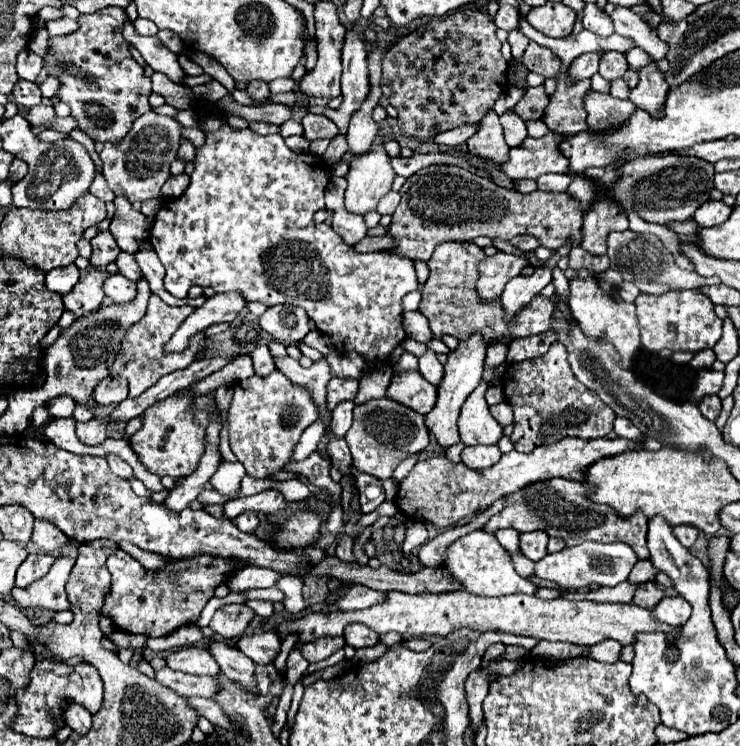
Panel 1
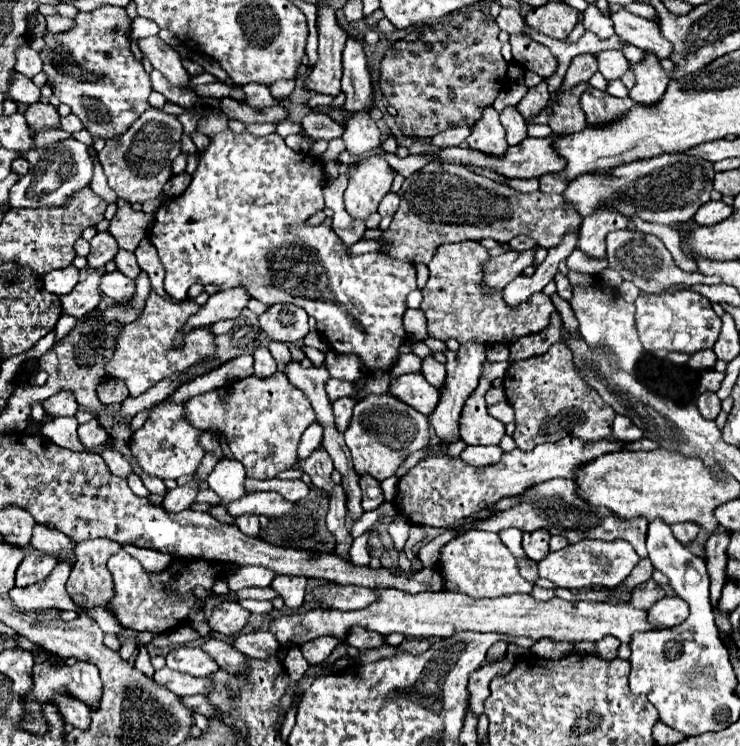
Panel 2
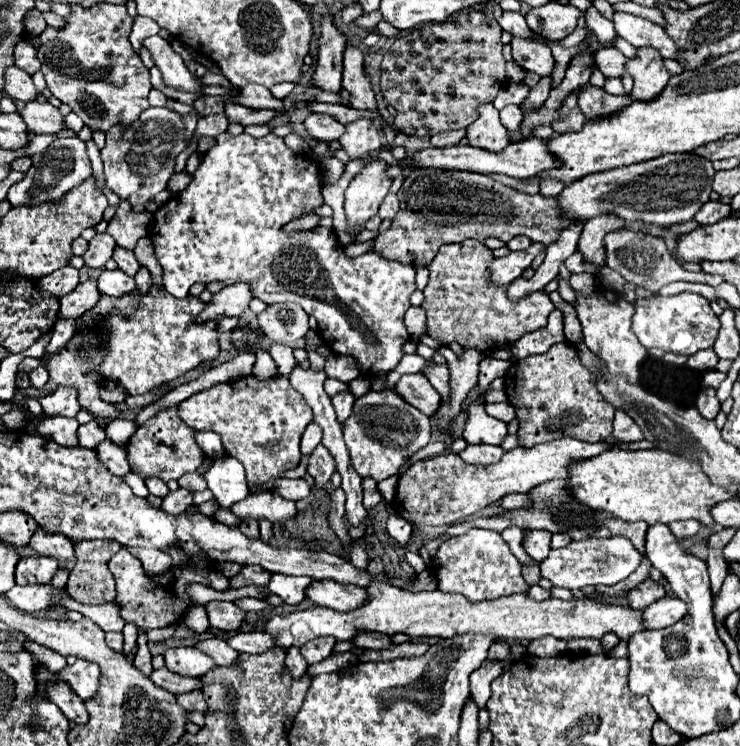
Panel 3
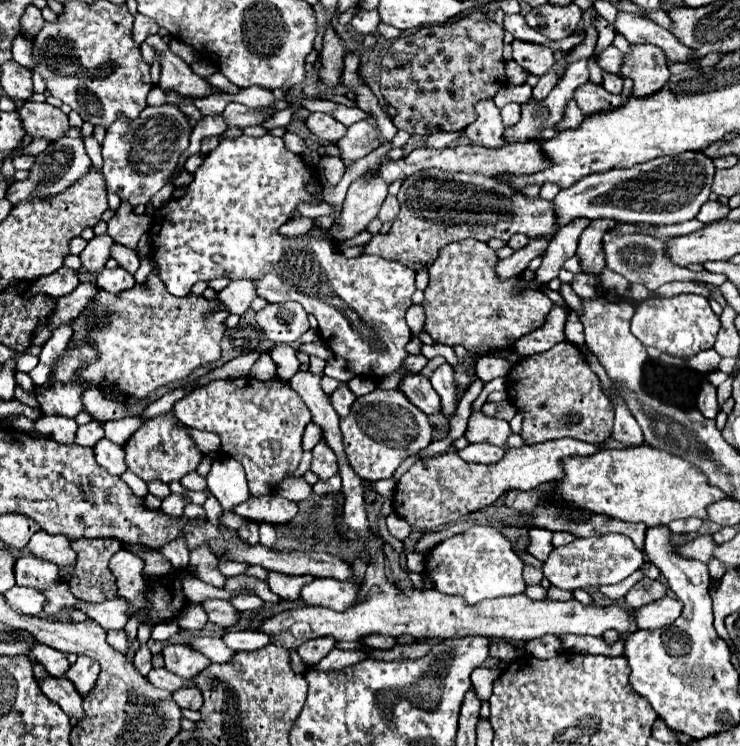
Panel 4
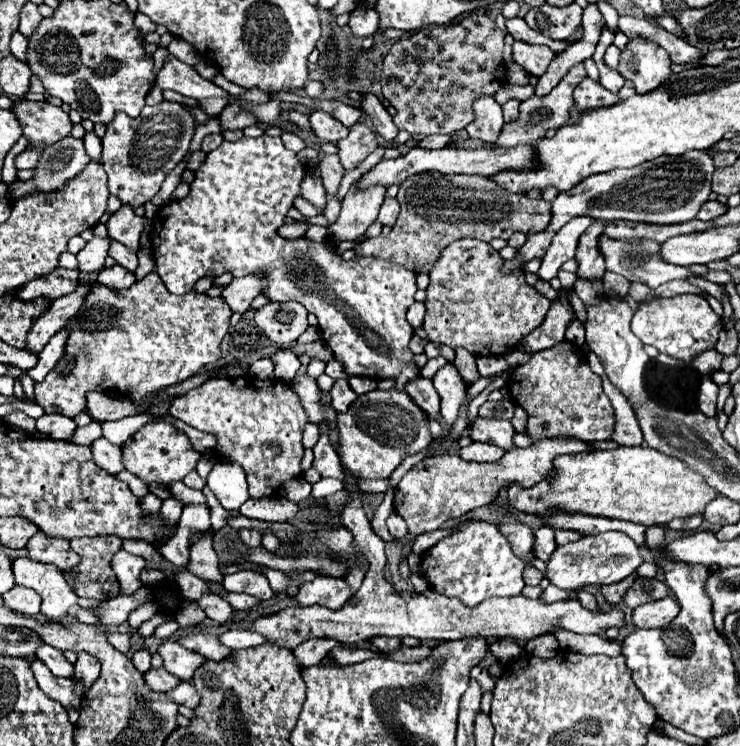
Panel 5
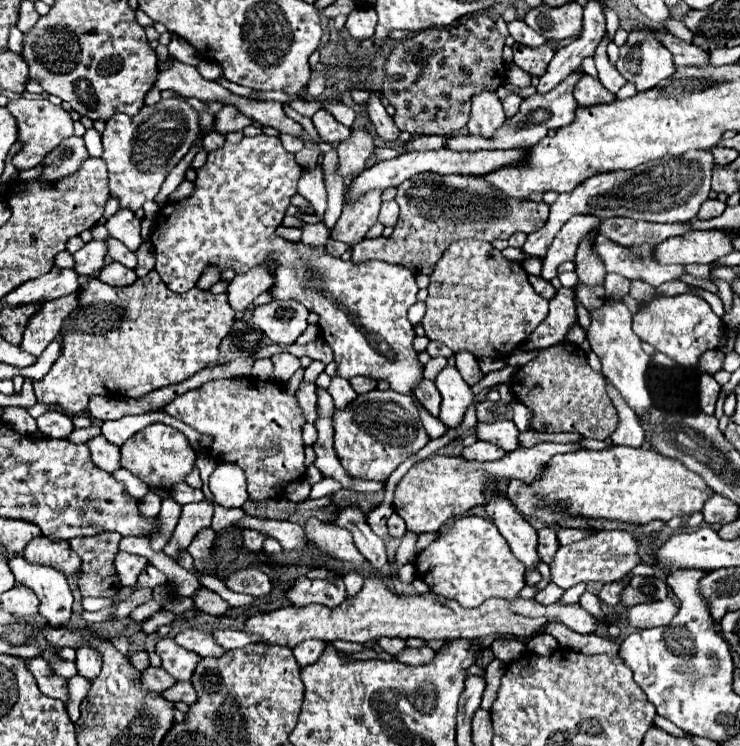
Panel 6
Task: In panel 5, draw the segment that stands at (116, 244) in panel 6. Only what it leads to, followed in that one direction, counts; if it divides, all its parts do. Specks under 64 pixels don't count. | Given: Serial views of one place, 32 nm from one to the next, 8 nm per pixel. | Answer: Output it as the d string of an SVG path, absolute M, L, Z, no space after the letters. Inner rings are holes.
M110 240L110 256L122 264L126 270L134 272L136 266L138 266L138 258L136 258L136 252L128 250L124 244L120 244L118 240Z

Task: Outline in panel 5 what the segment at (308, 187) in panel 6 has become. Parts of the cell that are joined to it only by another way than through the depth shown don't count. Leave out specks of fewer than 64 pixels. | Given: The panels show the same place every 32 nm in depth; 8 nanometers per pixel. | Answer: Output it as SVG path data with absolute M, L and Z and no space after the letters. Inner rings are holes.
M308 170L302 184L300 184L300 190L302 190L302 196L314 204L316 208L326 208L326 190L322 186L322 178L320 178L320 170Z

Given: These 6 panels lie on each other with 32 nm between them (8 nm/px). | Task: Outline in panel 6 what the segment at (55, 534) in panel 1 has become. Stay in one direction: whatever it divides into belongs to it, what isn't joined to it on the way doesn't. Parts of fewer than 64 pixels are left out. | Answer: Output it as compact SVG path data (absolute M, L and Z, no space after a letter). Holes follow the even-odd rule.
M40 536L40 538L34 538L24 554L24 558L28 558L28 562L32 564L42 564L42 566L50 566L50 568L56 568L58 572L62 572L64 576L68 578L78 578L80 574L80 556L70 548L68 542L64 540L48 540L46 536Z

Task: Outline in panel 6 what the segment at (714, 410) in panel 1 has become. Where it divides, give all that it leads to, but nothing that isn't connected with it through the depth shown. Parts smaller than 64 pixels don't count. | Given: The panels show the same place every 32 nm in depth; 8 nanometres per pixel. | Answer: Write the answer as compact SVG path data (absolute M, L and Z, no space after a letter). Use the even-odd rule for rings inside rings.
M702 372L700 374L700 408L704 414L710 414L710 416L714 414L718 396L720 396L720 384L708 372Z

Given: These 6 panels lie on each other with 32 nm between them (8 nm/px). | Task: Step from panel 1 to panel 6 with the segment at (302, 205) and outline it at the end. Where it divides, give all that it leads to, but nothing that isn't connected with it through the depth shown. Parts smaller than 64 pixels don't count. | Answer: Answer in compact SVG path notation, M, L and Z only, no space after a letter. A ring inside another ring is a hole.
M258 134L254 138L244 138L240 144L226 142L222 148L208 154L208 160L202 168L198 168L196 192L180 202L168 202L156 214L156 230L152 234L152 246L156 256L156 272L174 292L188 292L200 278L202 270L208 264L216 264L220 270L234 268L236 274L248 272L252 266L272 260L274 270L274 286L272 294L278 300L296 300L316 312L320 316L322 338L330 344L334 352L334 362L338 366L338 376L350 380L354 376L366 376L372 380L384 380L390 384L394 392L410 396L420 412L422 426L430 440L436 440L446 434L446 426L432 418L416 400L414 388L424 380L424 366L418 360L418 354L412 346L416 334L414 326L408 322L408 308L416 302L418 286L414 282L414 274L408 268L370 260L360 266L352 262L342 262L326 254L324 248L310 248L302 242L288 242L274 234L280 226L290 198L296 194L296 182L300 178L302 168L296 164L294 154L282 148L280 138Z

